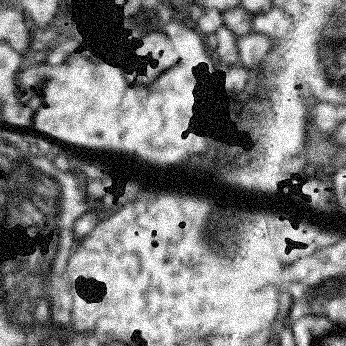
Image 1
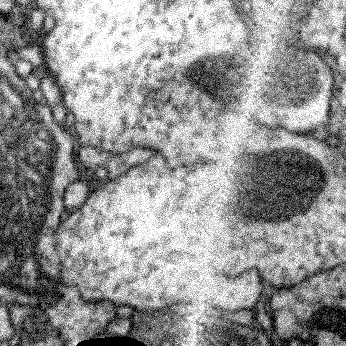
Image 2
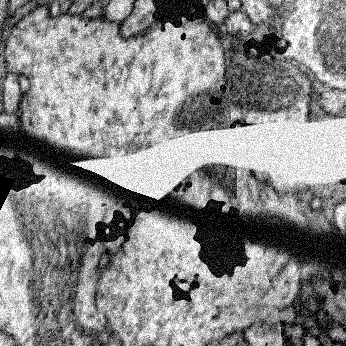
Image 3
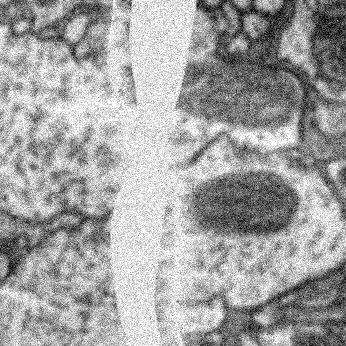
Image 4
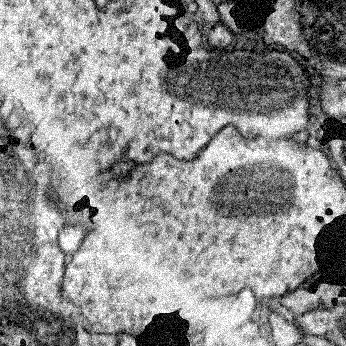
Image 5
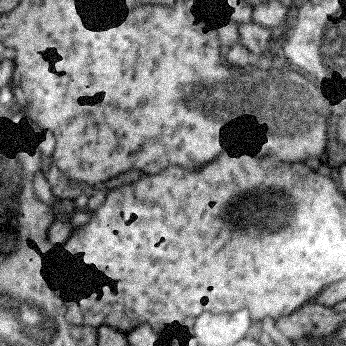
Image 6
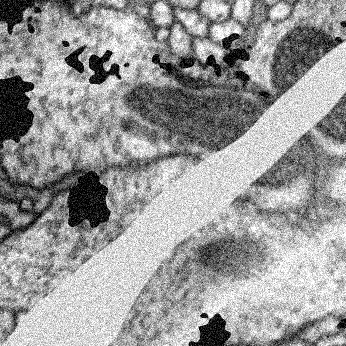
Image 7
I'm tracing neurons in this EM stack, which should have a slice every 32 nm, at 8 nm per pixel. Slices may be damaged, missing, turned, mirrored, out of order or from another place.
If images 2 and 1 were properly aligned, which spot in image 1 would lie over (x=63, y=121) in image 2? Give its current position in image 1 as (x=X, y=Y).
(x=64, y=165)

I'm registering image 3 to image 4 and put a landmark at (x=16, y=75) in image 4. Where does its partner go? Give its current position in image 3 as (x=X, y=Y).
(x=65, y=60)

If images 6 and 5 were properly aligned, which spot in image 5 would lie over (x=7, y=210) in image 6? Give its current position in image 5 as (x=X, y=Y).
(x=16, y=223)

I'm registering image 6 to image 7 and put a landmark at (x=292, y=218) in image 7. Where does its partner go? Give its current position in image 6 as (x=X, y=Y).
(x=315, y=166)

